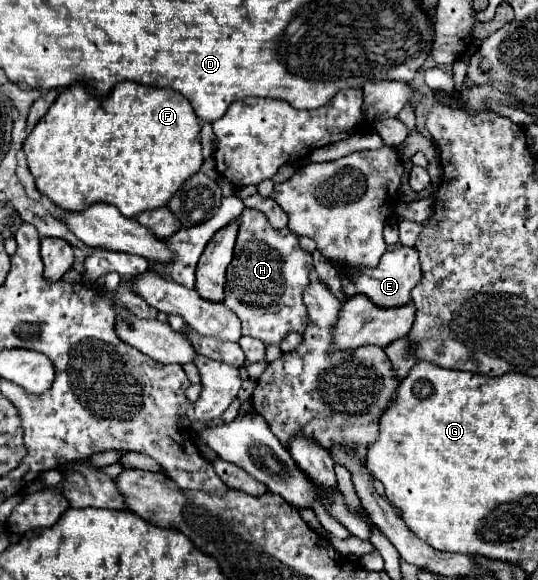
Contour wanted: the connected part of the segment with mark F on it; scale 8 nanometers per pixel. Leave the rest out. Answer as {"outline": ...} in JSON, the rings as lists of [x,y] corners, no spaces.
{"outline":[[[80,83],[68,87],[36,123],[22,147],[36,189],[56,207],[70,213],[84,211],[94,203],[114,205],[124,217],[136,217],[142,211],[164,207],[178,187],[198,173],[202,165],[202,127],[192,105],[186,101],[172,89],[154,89],[140,83],[120,83],[108,99],[92,99]]]}

